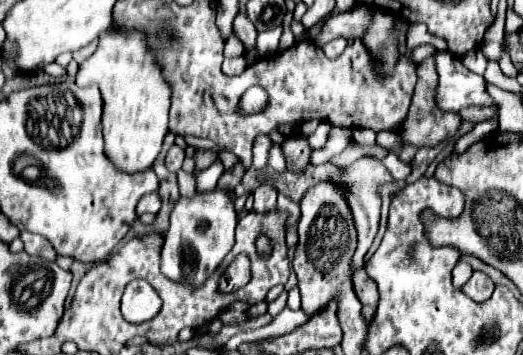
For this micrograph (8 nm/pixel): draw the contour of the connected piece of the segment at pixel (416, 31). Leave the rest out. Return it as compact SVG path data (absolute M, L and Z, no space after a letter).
M410 25L408 33L406 33L406 47L408 47L406 59L412 61L412 49L418 47L418 45L426 45L426 43L433 45L437 50L447 50L446 42L441 38L430 35L426 27L422 27L422 25Z

